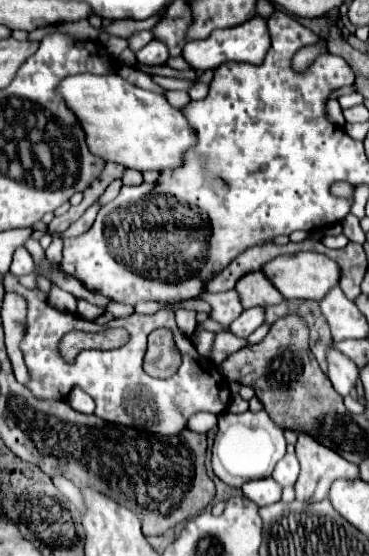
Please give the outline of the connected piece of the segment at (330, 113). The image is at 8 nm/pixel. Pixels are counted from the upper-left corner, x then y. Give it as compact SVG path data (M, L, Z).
M329 101L329 103L327 103L325 113L327 113L327 119L329 119L331 123L335 123L335 125L343 127L345 119L343 119L343 113L341 113L341 107L339 107L339 103L337 103L337 101Z

